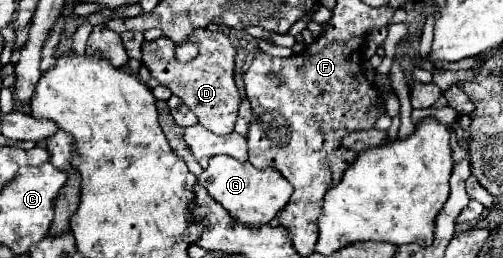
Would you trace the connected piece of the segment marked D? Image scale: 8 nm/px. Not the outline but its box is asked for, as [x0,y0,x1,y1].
[142,29,240,135]

